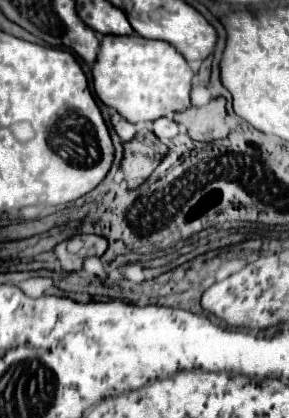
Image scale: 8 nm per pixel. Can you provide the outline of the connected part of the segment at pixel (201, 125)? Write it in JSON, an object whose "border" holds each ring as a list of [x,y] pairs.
{"border":[[[214,98],[210,104],[200,106],[200,108],[188,108],[184,112],[178,112],[174,120],[180,126],[186,126],[186,132],[190,138],[198,142],[210,142],[210,140],[220,140],[230,134],[230,128],[226,124],[226,100],[224,98]]]}

